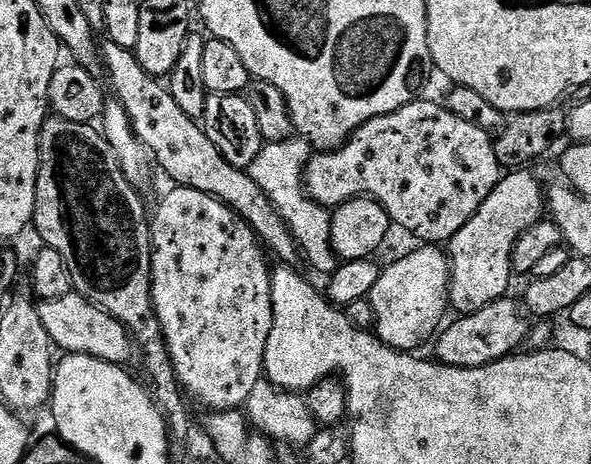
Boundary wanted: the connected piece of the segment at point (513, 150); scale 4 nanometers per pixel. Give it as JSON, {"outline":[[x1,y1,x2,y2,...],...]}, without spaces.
{"outline":[[458,87,450,90,452,93,445,98,445,104,450,113,457,115,457,119,465,119,469,123,473,123,477,127,481,127,481,131,485,131,491,136,491,142,495,145,495,154,499,160,500,166,506,167,508,170,515,171,520,167,527,167,530,161,535,161,538,157,543,157,551,149,551,144,567,133,567,114,568,110,563,107,552,107,550,109,542,109,541,111,525,111,524,113,506,113,497,107,493,107,493,103,489,103,489,99,481,99,481,95,477,95,477,91,469,91]]}

